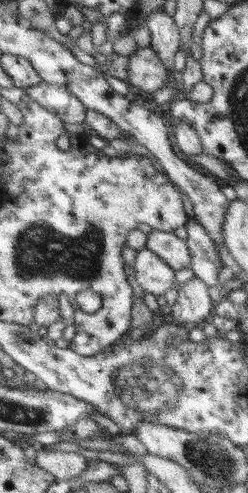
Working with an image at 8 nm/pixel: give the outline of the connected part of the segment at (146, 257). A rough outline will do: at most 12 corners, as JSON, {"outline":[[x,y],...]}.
{"outline":[[148,247],[134,270],[144,292],[164,296],[177,270]]}

